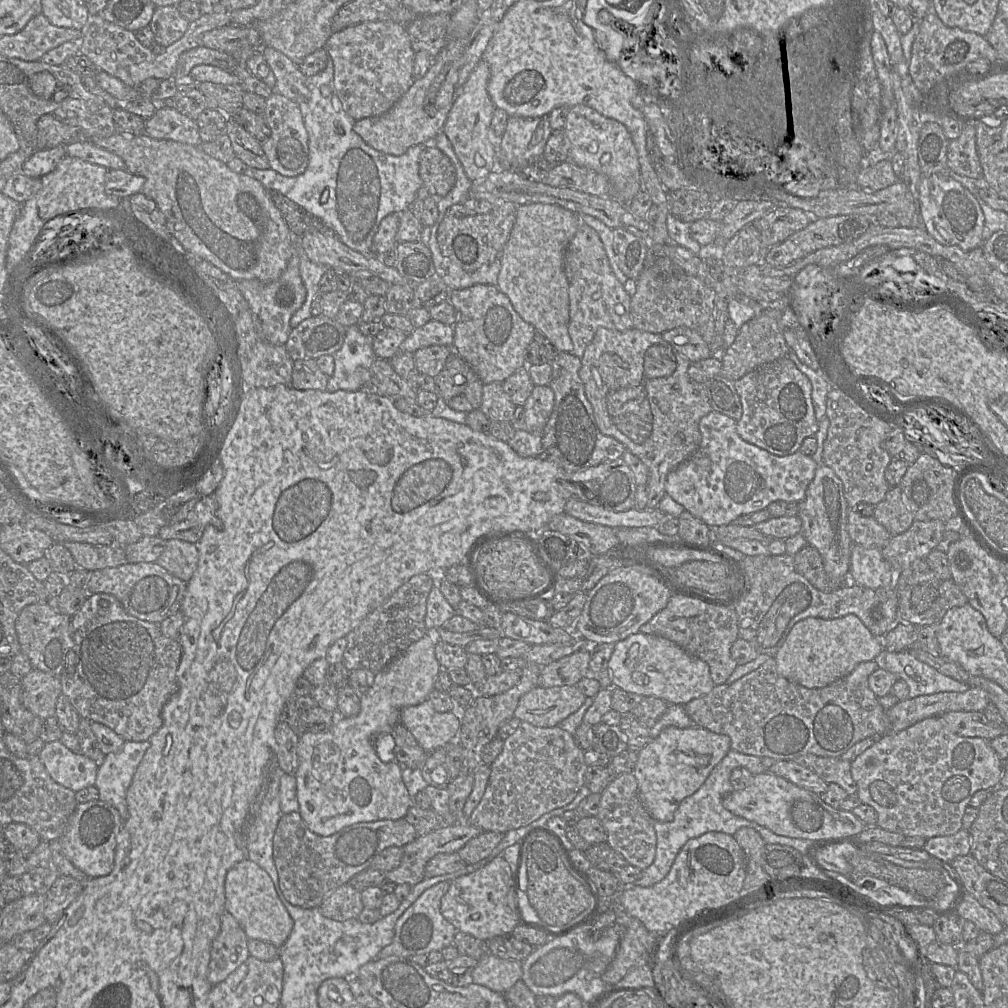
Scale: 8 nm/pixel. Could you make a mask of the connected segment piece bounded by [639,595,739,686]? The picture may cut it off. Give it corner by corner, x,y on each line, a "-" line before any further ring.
671,595
667,606
642,625
639,632
666,638
688,654
706,662
715,686
726,684
737,666
731,657
731,647
739,638
737,614
733,607
708,604
681,595

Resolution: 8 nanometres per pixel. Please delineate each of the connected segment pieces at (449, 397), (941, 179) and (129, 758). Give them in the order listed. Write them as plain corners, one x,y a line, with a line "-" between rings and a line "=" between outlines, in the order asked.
452,351
443,370
434,379
438,397
442,397
451,409
469,413
480,408
484,384
455,351
=
948,174
922,177
919,207
926,231
939,243
970,251
983,245
985,217
978,200
962,184
=
125,741
123,747
115,753
103,756
98,763
98,772
95,787
98,789
99,800
114,807
120,814
122,823
129,817
126,794
132,783
134,774
149,749
150,741

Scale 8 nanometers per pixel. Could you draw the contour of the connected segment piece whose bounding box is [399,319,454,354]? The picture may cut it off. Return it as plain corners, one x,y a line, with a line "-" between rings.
431,319
421,327
415,328
406,335
399,347
399,353
414,353
420,348
432,345
452,347
454,329
450,325

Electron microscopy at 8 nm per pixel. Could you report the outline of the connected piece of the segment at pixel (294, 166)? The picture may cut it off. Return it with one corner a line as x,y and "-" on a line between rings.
274,92
266,98
264,119
271,130
269,138
262,143
270,168
286,177
302,174
309,162
308,134
304,126
300,105

